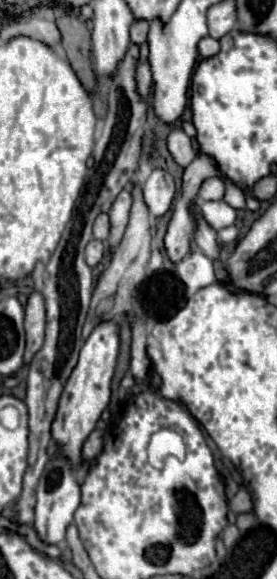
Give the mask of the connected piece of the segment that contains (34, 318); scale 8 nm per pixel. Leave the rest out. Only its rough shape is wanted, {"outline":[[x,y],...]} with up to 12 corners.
{"outline":[[32,292],[26,304],[24,364],[42,348],[46,308]]}

